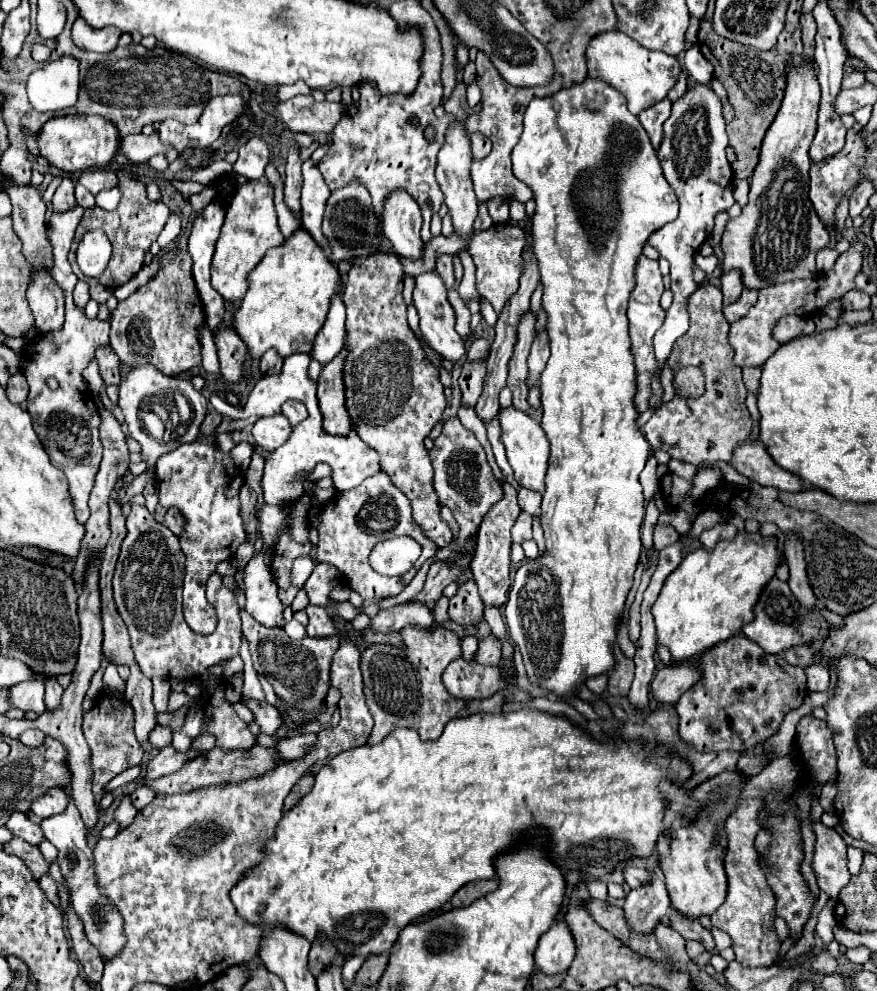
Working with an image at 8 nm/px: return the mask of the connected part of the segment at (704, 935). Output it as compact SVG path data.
M670 912L670 920L672 920L672 928L674 928L680 936L684 936L686 940L696 940L696 942L700 942L708 952L714 950L712 934L710 934L710 930L706 930L700 922L688 920L688 918L680 916L678 912Z

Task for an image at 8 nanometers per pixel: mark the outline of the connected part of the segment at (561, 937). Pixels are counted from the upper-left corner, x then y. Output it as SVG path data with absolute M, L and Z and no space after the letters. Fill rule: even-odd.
M558 920L552 924L548 932L540 936L540 942L536 946L536 968L544 974L556 974L566 972L574 960L576 944L574 936L564 920Z

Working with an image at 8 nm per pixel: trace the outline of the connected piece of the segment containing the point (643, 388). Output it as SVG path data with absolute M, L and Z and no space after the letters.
M640 256L638 266L636 266L636 288L630 296L630 306L628 306L628 320L630 320L630 338L632 338L632 354L636 360L636 374L638 374L638 394L634 398L634 404L640 412L648 408L648 400L652 396L650 382L660 370L656 358L654 358L654 348L652 348L653 336L664 322L664 310L660 308L660 296L664 292L662 284L662 274L658 270L656 260L648 260L646 256Z

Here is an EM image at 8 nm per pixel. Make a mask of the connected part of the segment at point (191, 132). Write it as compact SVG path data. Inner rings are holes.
M216 96L206 104L196 124L184 126L176 120L164 120L158 128L158 134L164 142L172 144L180 154L184 148L194 148L196 156L192 156L190 162L186 164L188 170L194 170L206 160L202 152L204 146L210 146L218 138L220 130L242 114L242 108L244 106L240 96Z

